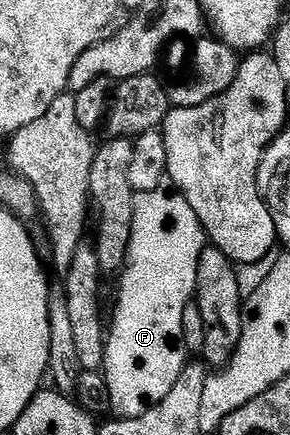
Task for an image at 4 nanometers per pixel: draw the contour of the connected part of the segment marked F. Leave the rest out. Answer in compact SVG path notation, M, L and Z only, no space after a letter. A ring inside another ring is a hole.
M163 188L161 190L153 190L147 194L138 194L137 197L135 197L130 247L126 253L126 265L120 274L120 277L122 277L122 287L118 290L118 311L114 314L114 323L111 321L108 326L106 361L104 363L104 375L108 388L111 390L110 409L119 419L135 418L144 412L148 412L156 404L160 404L160 400L164 400L164 396L168 396L168 392L172 392L172 384L176 384L180 372L186 367L188 353L182 342L183 313L184 308L188 307L190 301L195 297L198 261L207 245L208 239L206 232L196 216L196 212L192 212L192 204L188 204L188 200L183 194L179 194L178 191L173 188Z

